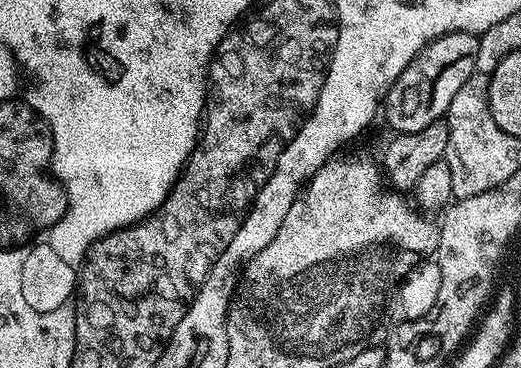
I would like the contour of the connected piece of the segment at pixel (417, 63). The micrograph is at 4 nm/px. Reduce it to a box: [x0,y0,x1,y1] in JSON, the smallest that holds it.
[383,34,479,134]

